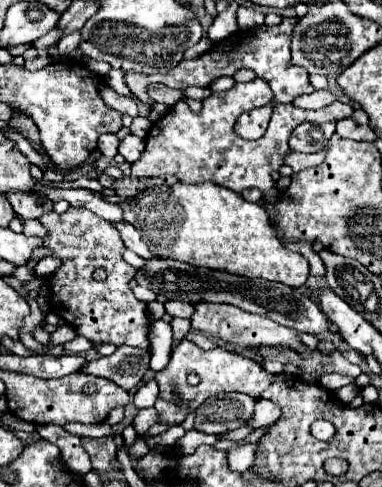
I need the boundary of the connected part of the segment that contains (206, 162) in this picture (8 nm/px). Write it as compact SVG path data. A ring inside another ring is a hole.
M255 78L245 84L235 84L231 90L213 92L203 100L201 114L195 114L185 100L175 104L167 114L163 114L147 136L147 152L141 156L141 162L131 166L131 174L135 178L153 178L161 174L173 174L185 184L205 184L213 182L225 186L233 192L241 192L245 188L259 188L263 192L275 188L271 172L283 166L289 150L289 134L303 122L323 124L323 122L339 122L353 114L351 104L333 102L321 110L301 110L293 104L277 104L273 108L273 116L269 128L259 140L243 140L235 134L237 118L253 108L265 106L273 100L273 92L263 78Z

